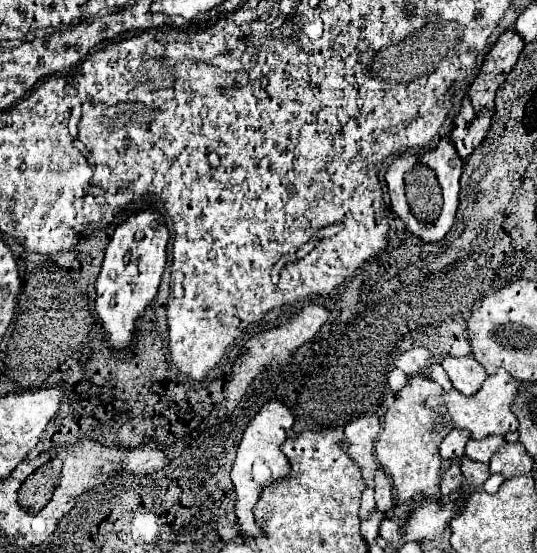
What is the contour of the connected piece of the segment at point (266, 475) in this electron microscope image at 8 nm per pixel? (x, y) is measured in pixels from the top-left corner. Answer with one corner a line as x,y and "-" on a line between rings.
273,399
261,407
261,411
249,421
247,429
243,431
243,439
237,447
235,463
231,469
231,481
235,485
235,495
237,495
235,513
239,517
239,527
249,537
263,535
263,529
255,523
255,517
253,517
253,507
259,501
261,491
267,489
271,483
275,483
291,473
289,471
291,465
289,465
287,457
283,455
281,445
287,441
287,437
293,429
293,423
295,423
295,419
289,411
289,407
285,403

